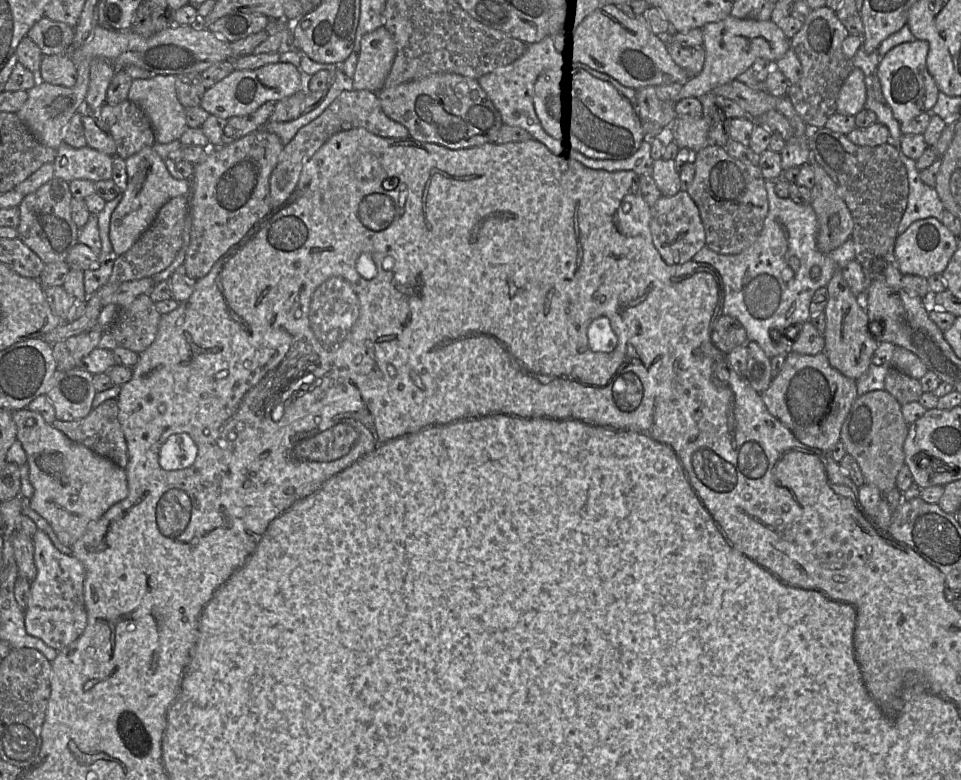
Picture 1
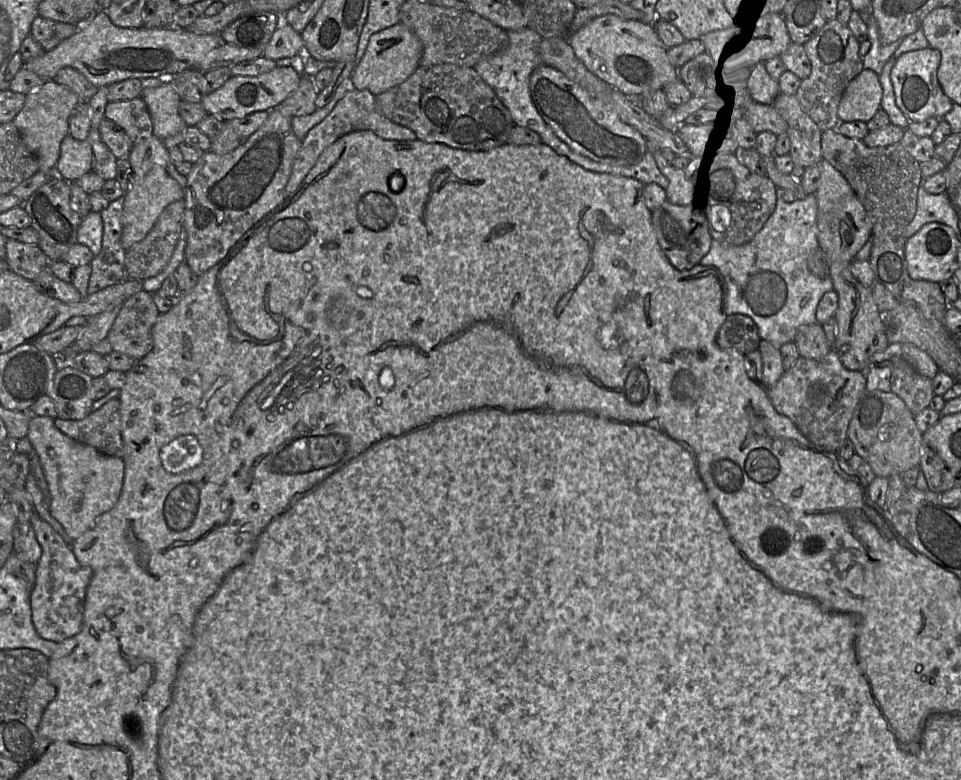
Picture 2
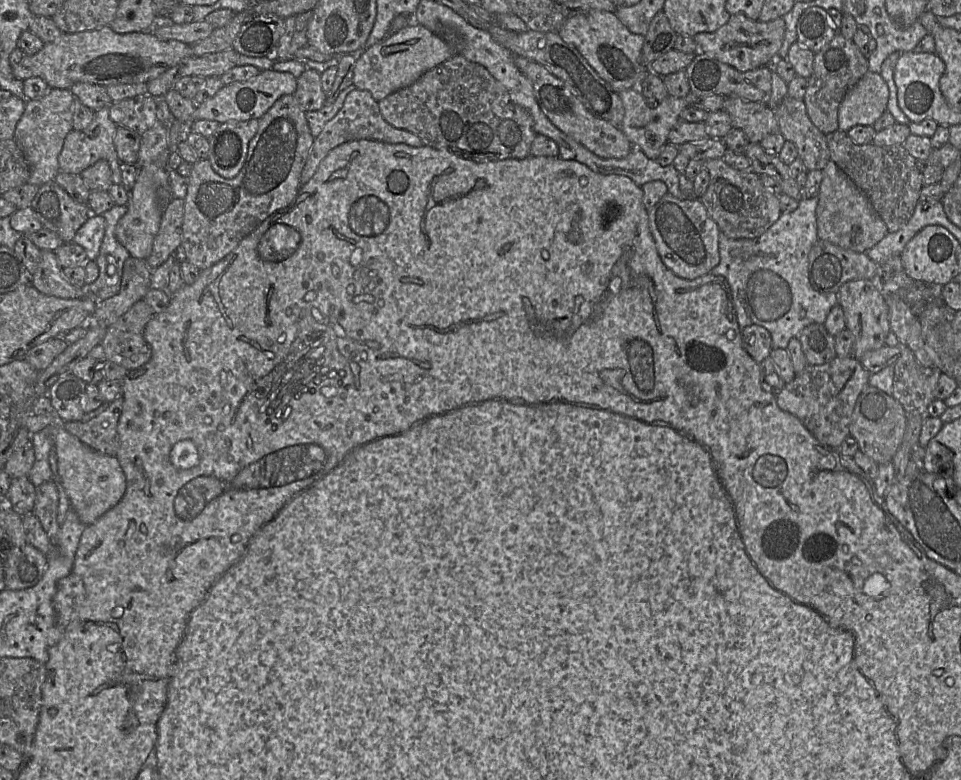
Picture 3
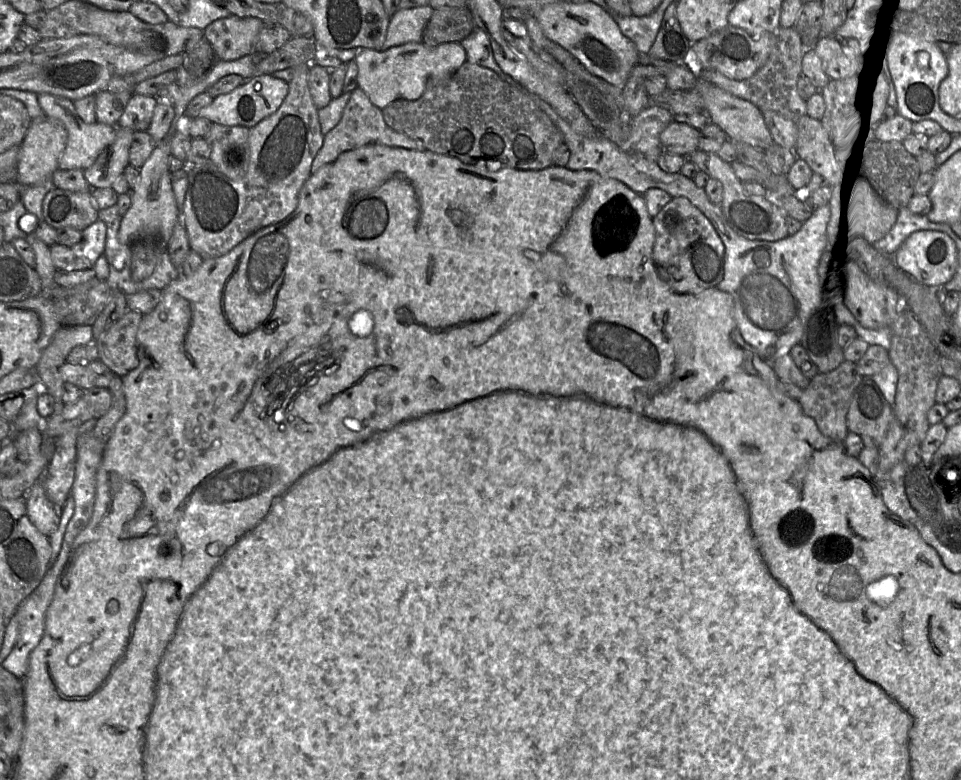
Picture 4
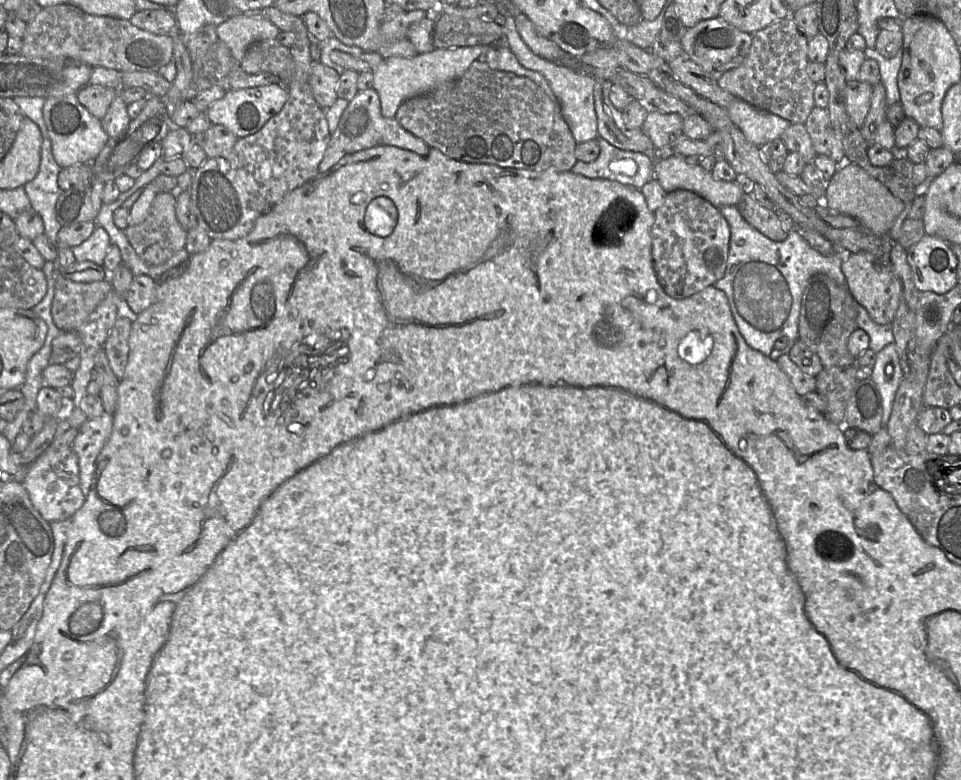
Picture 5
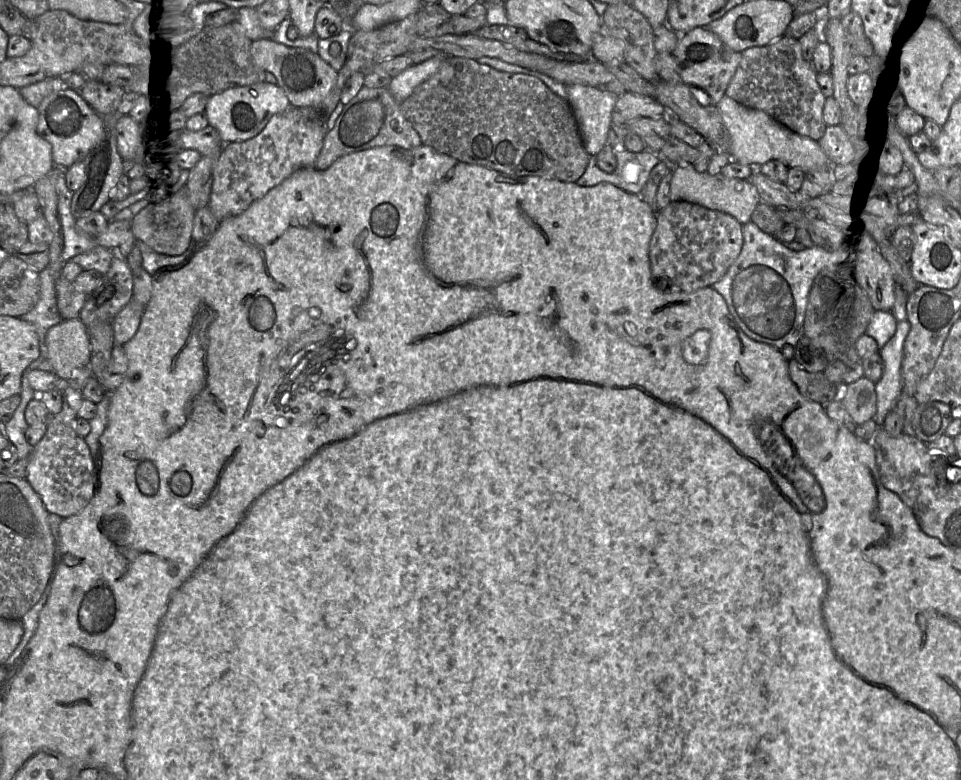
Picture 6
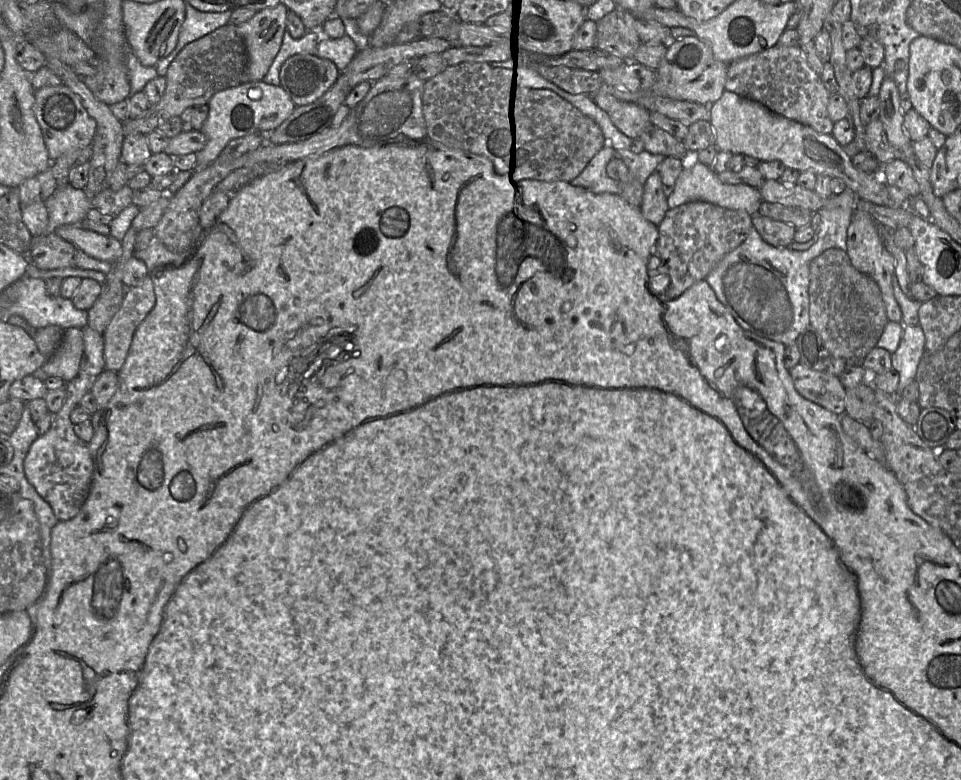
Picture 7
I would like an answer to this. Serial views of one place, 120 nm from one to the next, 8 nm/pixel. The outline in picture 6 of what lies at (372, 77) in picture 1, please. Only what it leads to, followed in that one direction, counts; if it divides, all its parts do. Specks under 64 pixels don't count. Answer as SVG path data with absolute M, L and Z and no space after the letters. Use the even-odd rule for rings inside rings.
M439 54L423 63L408 67L398 75L392 77L388 86L389 92L396 102L404 102L418 85L429 79L440 69L445 60L451 57Z

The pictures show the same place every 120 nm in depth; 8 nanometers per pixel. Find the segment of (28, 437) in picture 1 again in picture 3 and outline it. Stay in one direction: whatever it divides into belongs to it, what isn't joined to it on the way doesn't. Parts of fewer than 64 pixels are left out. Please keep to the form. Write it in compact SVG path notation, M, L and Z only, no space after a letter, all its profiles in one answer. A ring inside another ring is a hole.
M56 417L51 425L49 463L54 481L64 488L71 509L87 526L120 501L126 489L125 475L116 456L104 455L89 448L63 427L64 422L67 421L59 421Z

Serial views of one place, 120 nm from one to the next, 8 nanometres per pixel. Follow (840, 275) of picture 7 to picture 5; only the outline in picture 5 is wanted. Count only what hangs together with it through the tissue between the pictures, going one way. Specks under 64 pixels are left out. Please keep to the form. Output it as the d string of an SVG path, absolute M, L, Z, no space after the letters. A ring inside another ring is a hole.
M822 273L811 277L805 288L800 307L798 339L820 358L823 368L855 365L856 358L847 347L850 335L858 329L854 302L847 285L840 286Z

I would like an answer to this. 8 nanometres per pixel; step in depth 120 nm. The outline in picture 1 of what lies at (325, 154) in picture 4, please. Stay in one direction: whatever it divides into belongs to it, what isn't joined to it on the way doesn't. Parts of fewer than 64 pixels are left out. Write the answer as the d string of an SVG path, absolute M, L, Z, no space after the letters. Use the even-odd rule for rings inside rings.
M369 90L343 91L317 118L301 127L294 138L284 145L269 179L271 209L281 205L294 192L305 163L334 134L353 128L365 128L371 133L382 137L406 138L407 128L389 118L382 110L378 94Z

